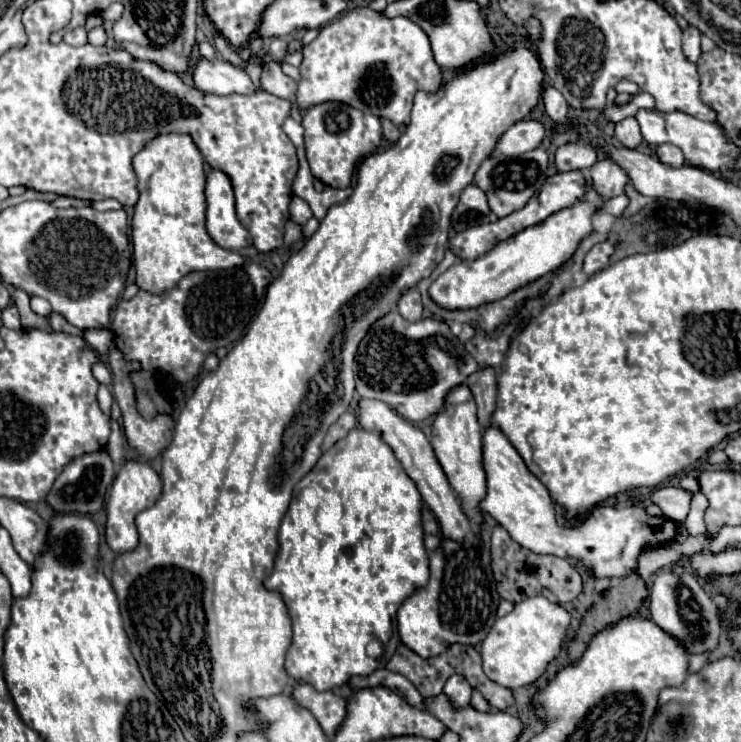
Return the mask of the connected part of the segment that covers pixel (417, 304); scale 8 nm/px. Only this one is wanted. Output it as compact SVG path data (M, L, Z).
M410 289L408 293L404 293L398 301L398 313L406 319L406 321L418 321L422 317L422 301L420 301L420 293L418 289Z

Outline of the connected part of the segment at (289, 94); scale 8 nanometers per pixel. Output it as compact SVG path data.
M272 61L272 63L266 63L264 69L262 69L260 91L272 93L272 95L276 95L276 97L284 97L284 99L294 99L294 93L296 93L296 81L282 73L280 63L274 63L274 61Z

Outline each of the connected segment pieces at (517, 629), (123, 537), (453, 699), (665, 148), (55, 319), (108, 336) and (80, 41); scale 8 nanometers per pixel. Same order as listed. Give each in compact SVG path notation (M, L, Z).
M532 597L518 603L512 613L500 617L492 625L490 633L482 641L480 655L486 677L508 689L534 683L546 671L546 665L556 659L568 625L570 613L544 597Z
M130 459L126 461L118 473L116 479L110 487L110 495L106 501L106 513L108 513L108 523L106 523L106 541L112 547L112 551L122 553L128 549L134 549L138 543L138 533L136 533L136 525L134 525L134 517L152 507L152 503L156 503L156 499L162 493L162 481L158 477L158 473L154 471L154 467L148 461L136 461Z
M452 675L452 679L448 679L448 683L444 685L444 695L450 699L450 703L454 707L462 709L462 707L468 707L468 703L470 703L472 687L464 677Z
M668 143L660 145L656 149L656 155L666 165L672 165L672 167L682 167L684 165L684 155L682 155L682 151L676 145L668 145Z
M50 313L50 327L56 327L58 331L68 331L68 333L72 333L72 335L76 335L78 333L78 329L76 327L72 327L62 315L58 315L58 313Z
M100 329L100 331L86 331L86 341L92 349L96 349L96 353L104 355L108 353L108 349L114 345L114 335L110 333L110 329Z
M76 27L76 29L68 29L64 33L64 41L68 45L86 45L86 33L84 27Z

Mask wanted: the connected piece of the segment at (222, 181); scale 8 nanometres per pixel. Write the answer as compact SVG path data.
M220 169L206 173L206 229L208 235L226 249L242 249L250 245L248 231L236 217L234 189L230 177Z

